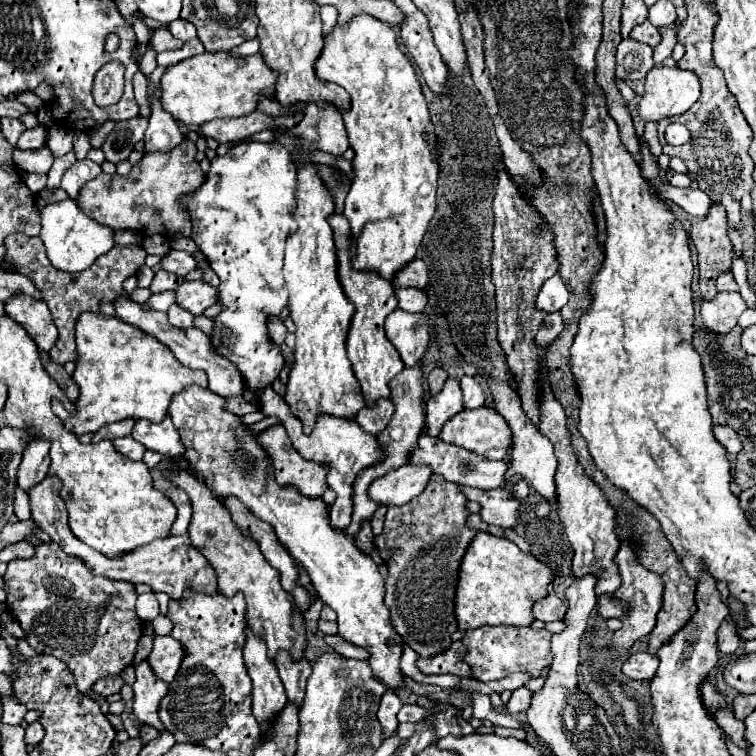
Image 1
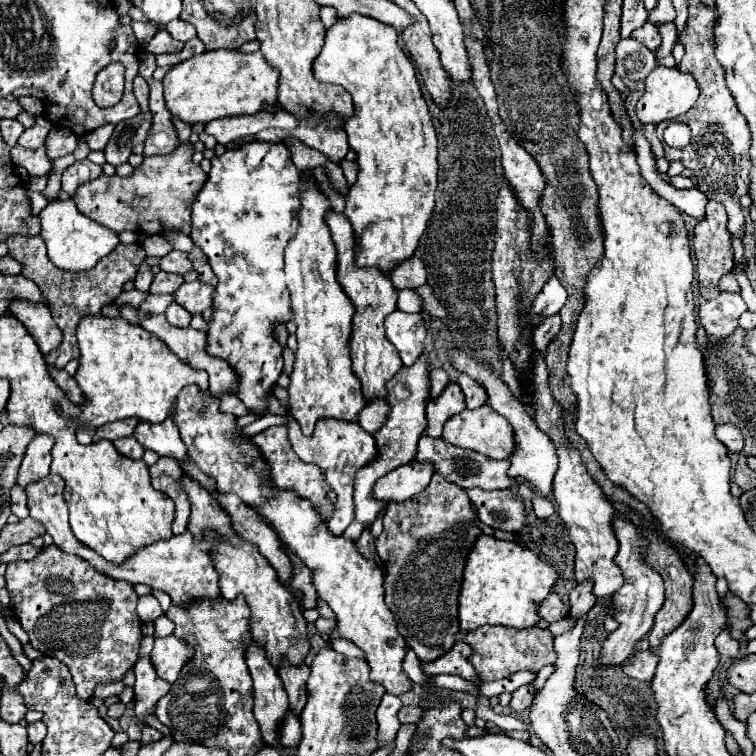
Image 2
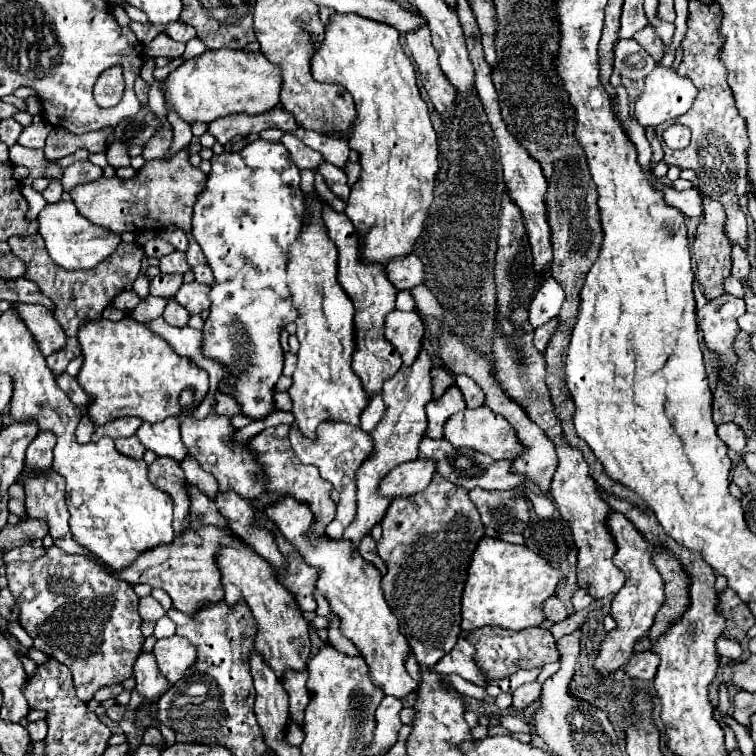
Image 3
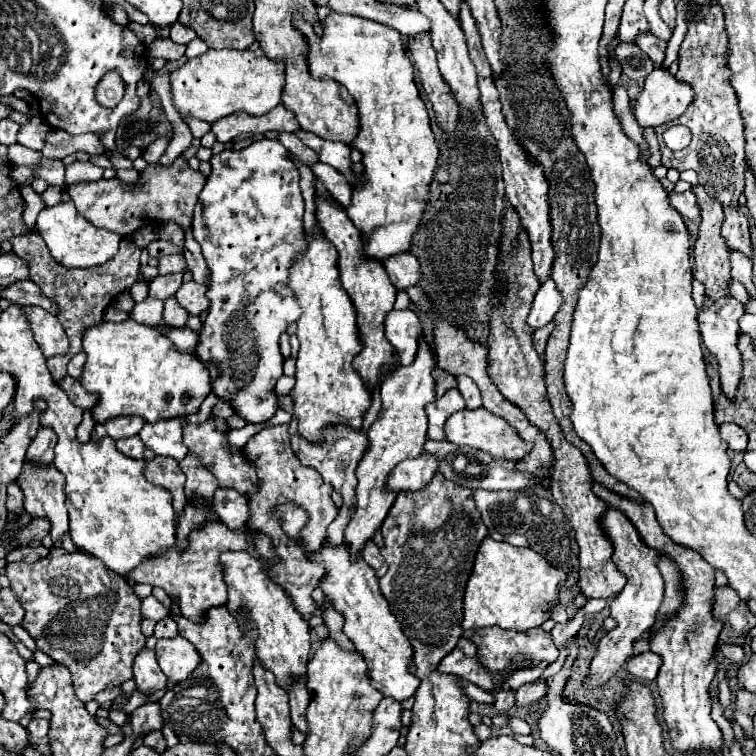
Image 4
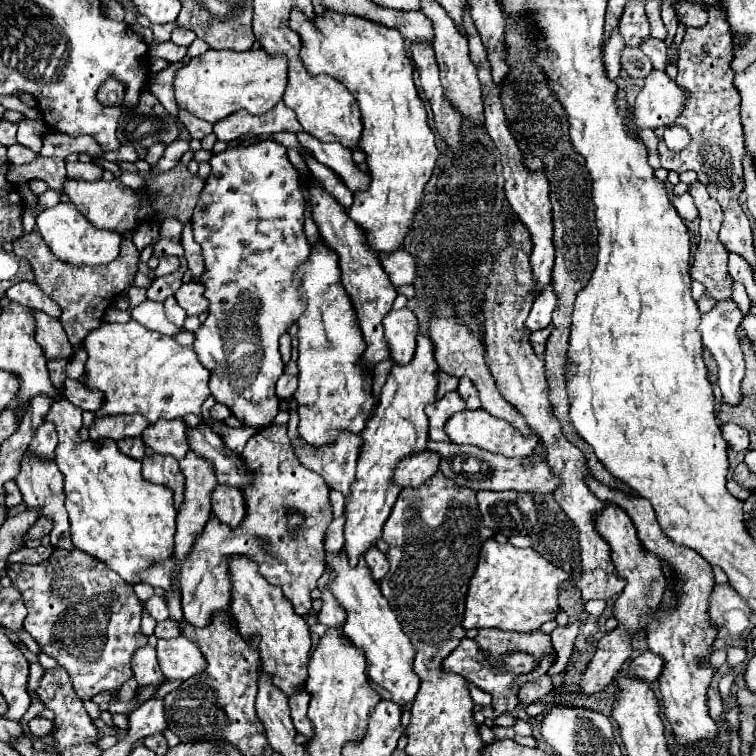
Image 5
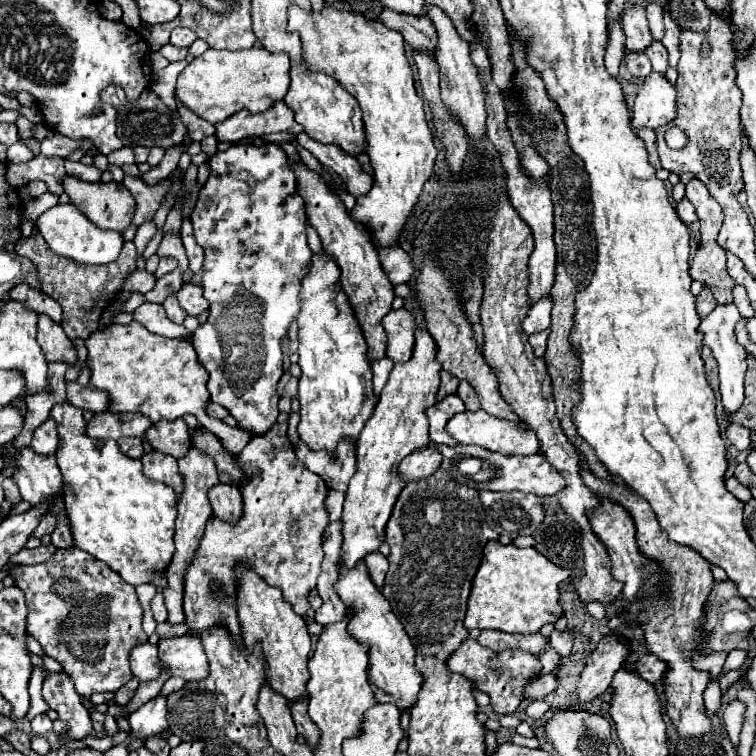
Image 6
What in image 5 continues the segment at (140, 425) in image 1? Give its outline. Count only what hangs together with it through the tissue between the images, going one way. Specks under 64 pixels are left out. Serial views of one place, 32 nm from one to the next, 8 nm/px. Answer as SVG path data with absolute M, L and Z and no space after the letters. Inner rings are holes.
M182 418L176 420L158 420L156 424L150 424L142 432L142 440L146 446L150 446L156 454L168 454L176 460L182 460L188 452L186 444L186 424Z

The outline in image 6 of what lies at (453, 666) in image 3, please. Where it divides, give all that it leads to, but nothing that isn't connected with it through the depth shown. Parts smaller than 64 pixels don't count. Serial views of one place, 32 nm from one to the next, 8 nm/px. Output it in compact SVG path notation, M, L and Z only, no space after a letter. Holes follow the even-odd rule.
M468 638L464 640L464 644L460 644L460 648L450 656L448 660L448 668L452 668L452 672L458 672L462 676L466 676L468 680L474 682L474 686L482 692L486 692L492 700L492 708L498 714L512 714L514 710L518 710L520 702L522 702L522 690L526 686L526 682L530 678L534 678L540 670L542 664L536 656L522 652L522 650L508 650L508 652L490 652L488 648L482 648L476 640Z

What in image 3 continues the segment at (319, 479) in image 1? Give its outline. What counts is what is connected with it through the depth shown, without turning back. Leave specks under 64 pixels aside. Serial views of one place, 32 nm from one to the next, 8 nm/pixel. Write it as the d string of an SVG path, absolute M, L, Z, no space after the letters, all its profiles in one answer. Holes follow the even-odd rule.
M280 424L276 428L266 428L260 434L256 434L254 438L250 438L250 446L252 446L252 450L256 450L258 460L264 466L264 472L268 476L268 484L266 484L268 496L272 496L272 500L274 500L282 494L290 494L290 496L296 496L296 500L306 502L316 516L316 524L312 526L312 536L318 536L324 532L324 528L336 514L336 504L330 500L332 486L320 476L318 468L306 466L298 460L298 456L294 454L289 442L289 429L290 426L286 424Z

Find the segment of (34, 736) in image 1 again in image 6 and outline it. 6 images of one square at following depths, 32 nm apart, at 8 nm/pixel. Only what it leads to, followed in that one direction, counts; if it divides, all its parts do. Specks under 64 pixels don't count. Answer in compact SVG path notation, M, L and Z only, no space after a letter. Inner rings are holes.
M44 714L36 716L30 724L32 724L32 734L34 736L44 736L46 732L52 730L52 720L48 716L44 716Z

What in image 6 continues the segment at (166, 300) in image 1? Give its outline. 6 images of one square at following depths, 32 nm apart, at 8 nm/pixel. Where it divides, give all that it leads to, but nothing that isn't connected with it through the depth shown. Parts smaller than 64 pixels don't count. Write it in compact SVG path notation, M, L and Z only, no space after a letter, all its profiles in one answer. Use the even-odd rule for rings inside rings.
M144 302L140 304L134 312L132 312L134 320L140 322L142 326L146 326L150 332L160 334L160 336L168 336L168 338L178 338L184 334L190 334L184 330L184 326L178 326L174 322L170 322L166 318L166 312L160 304L152 304L152 302Z

